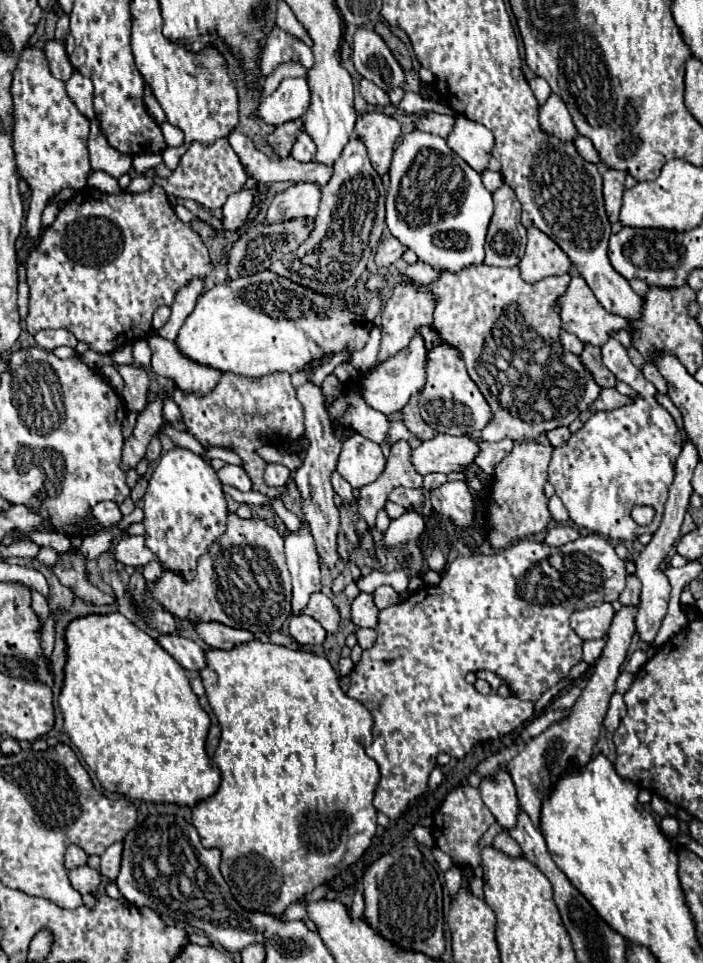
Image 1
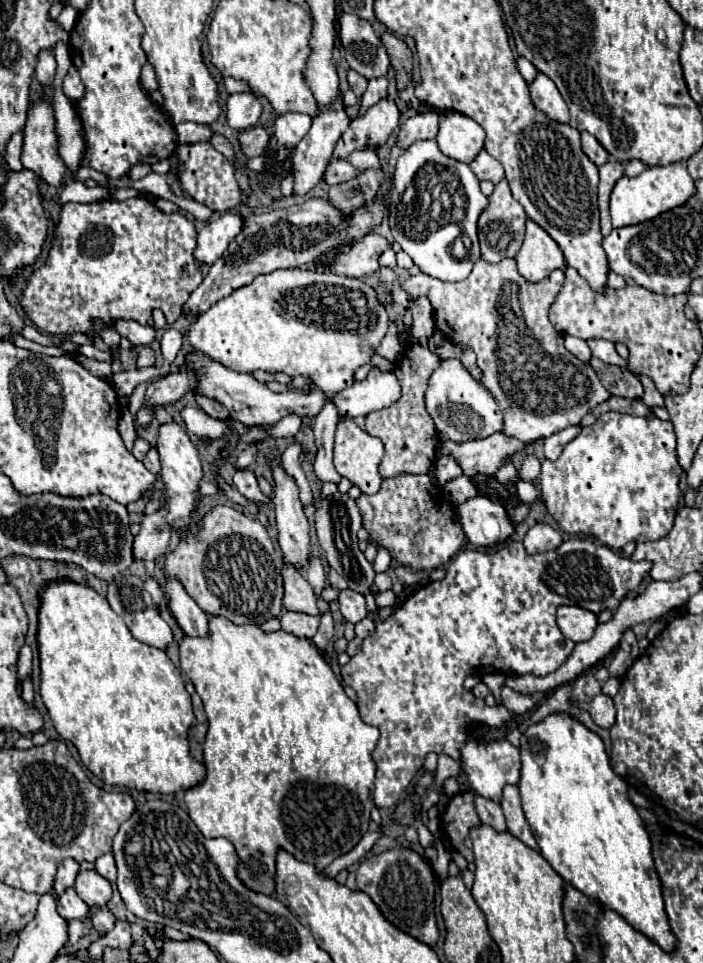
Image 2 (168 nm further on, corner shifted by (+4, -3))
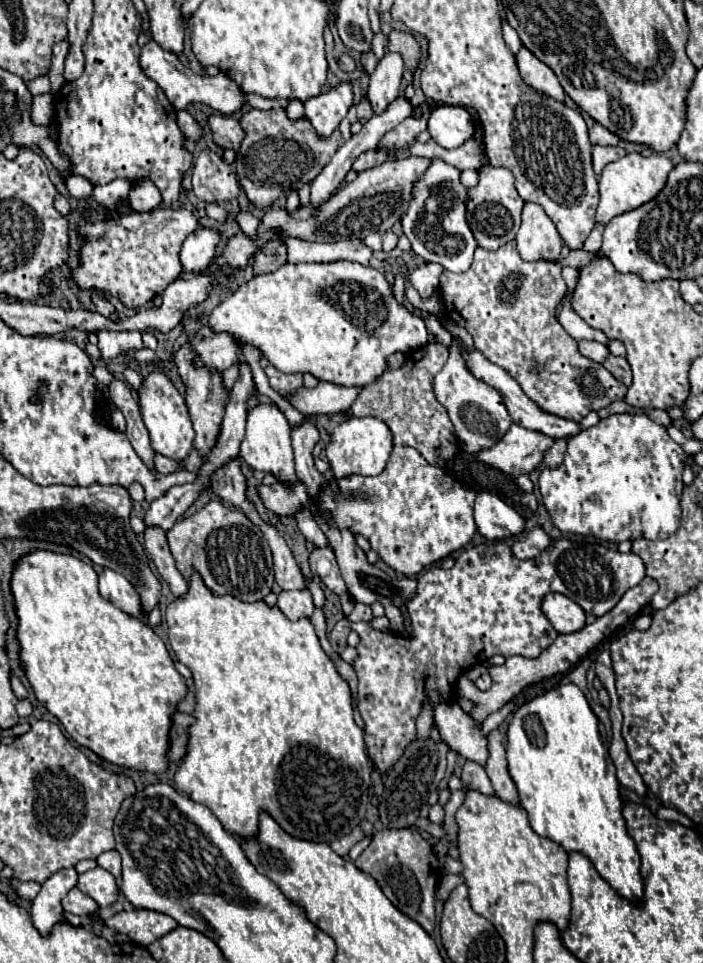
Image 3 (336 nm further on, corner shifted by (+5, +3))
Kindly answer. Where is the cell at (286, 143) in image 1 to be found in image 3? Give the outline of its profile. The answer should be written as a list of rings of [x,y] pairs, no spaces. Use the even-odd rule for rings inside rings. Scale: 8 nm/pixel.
[[[214,115],[210,117],[210,127],[214,131],[214,141],[216,145],[224,147],[224,149],[240,149],[242,145],[242,137],[246,135],[246,131],[240,127],[240,123],[232,117],[224,117],[224,115]]]

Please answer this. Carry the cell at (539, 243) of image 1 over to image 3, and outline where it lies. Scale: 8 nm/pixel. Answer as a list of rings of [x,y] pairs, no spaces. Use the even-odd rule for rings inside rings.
[[[526,203],[522,211],[522,225],[516,233],[518,253],[524,261],[558,261],[562,237],[556,225],[536,203]]]

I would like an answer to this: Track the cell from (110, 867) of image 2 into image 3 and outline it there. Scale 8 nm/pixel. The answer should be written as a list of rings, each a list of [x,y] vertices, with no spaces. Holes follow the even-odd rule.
[[[106,851],[106,853],[102,853],[98,859],[98,865],[102,867],[102,869],[106,869],[106,871],[110,871],[116,879],[120,877],[120,855],[118,855],[118,851]]]

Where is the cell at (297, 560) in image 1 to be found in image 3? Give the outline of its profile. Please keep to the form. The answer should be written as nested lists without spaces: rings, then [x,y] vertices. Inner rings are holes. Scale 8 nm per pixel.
[[[256,405],[250,413],[248,413],[248,425],[246,425],[246,437],[242,441],[240,447],[240,455],[242,459],[258,469],[258,471],[266,471],[272,473],[278,481],[286,483],[286,485],[296,485],[296,469],[294,469],[294,455],[292,455],[292,445],[290,445],[290,425],[286,421],[286,417],[278,411],[276,405]]]

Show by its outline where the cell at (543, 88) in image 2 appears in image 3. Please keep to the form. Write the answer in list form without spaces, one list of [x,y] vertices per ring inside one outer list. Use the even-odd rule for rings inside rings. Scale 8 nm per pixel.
[[[522,47],[520,53],[516,55],[516,63],[518,63],[520,75],[526,85],[534,87],[538,93],[546,93],[546,95],[554,97],[556,101],[566,99],[566,93],[560,87],[554,71],[548,65],[544,65],[540,59],[536,59],[526,47]]]

